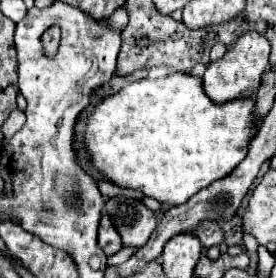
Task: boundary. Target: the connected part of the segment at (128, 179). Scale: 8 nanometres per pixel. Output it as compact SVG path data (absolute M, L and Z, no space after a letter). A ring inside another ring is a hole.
M176 72L162 80L142 78L128 84L122 92L106 96L96 106L84 138L90 154L88 158L96 170L120 188L140 188L146 196L168 202L170 206L184 204L198 190L228 176L246 158L248 144L256 136L260 124L254 106L256 102L252 96L236 98L226 104L212 102L202 88L202 80L192 74Z

